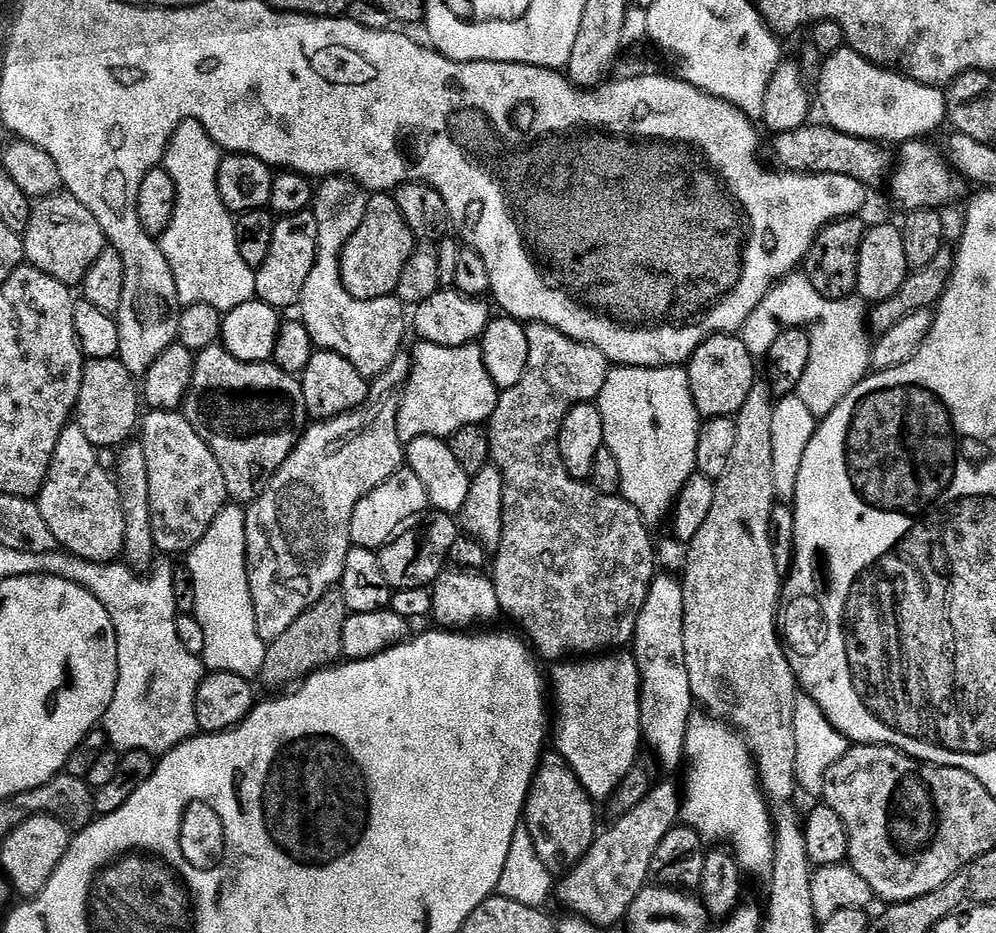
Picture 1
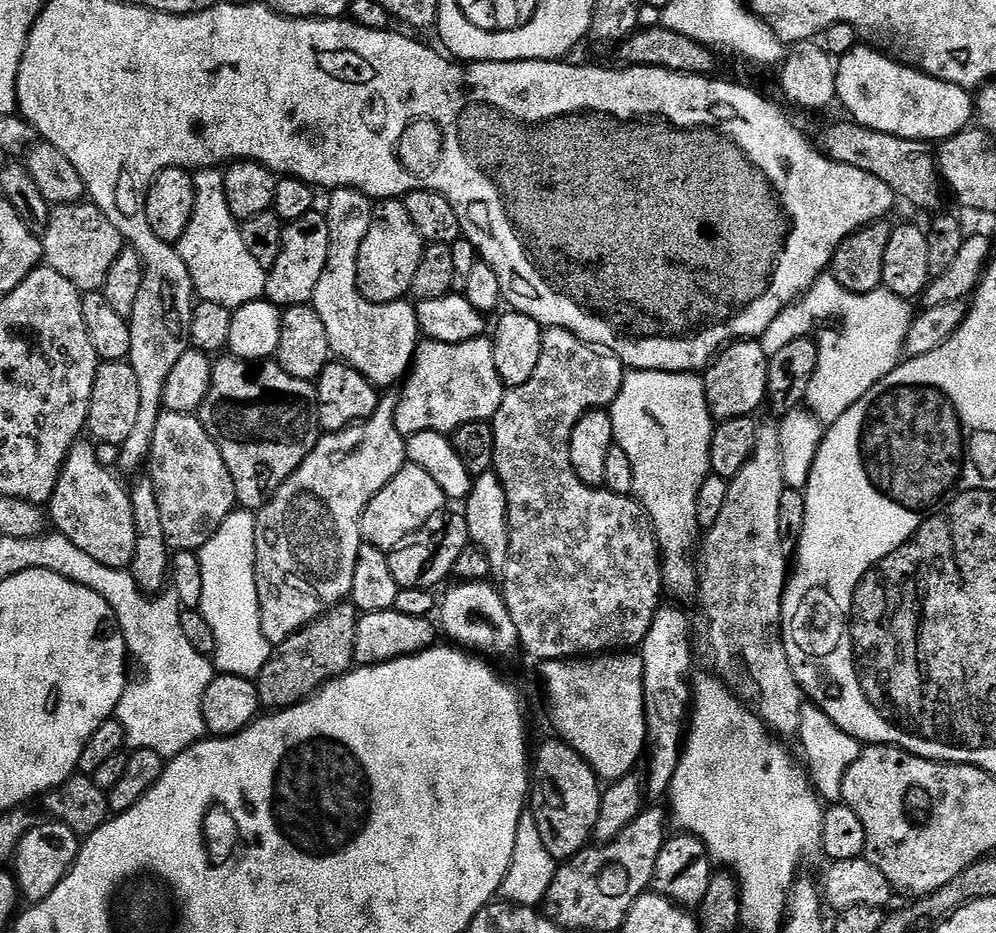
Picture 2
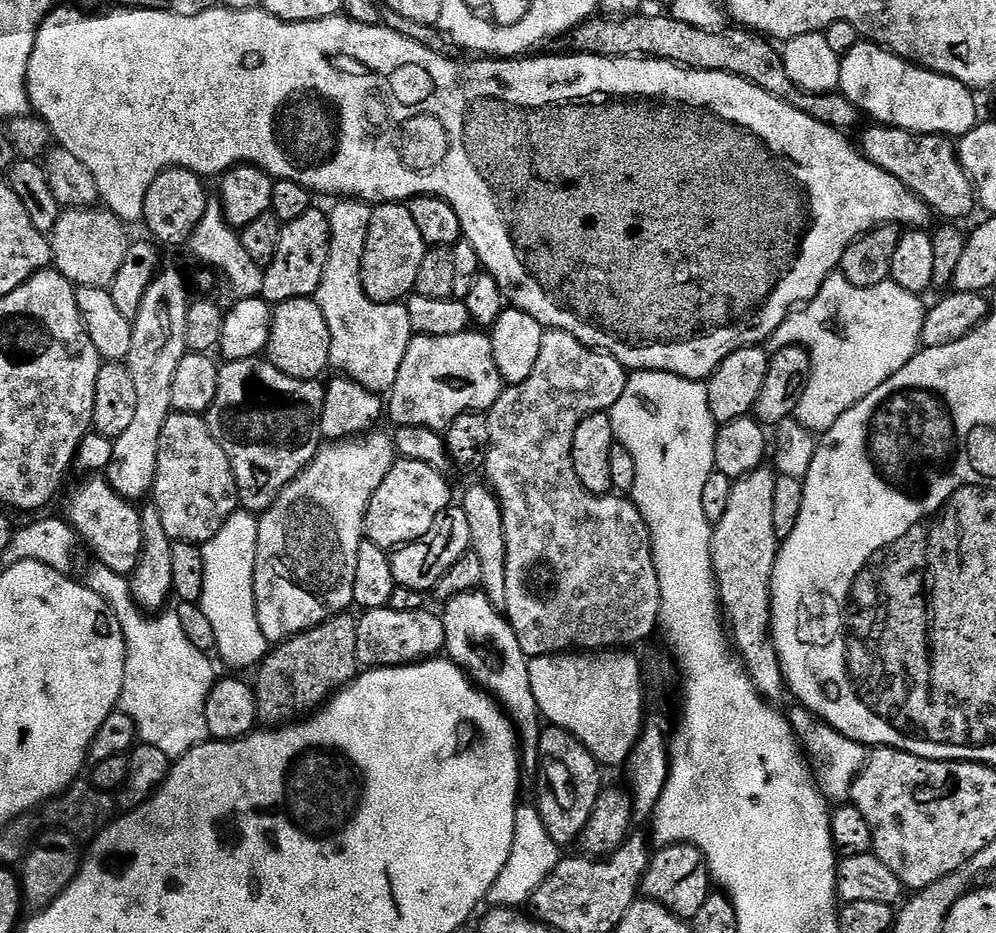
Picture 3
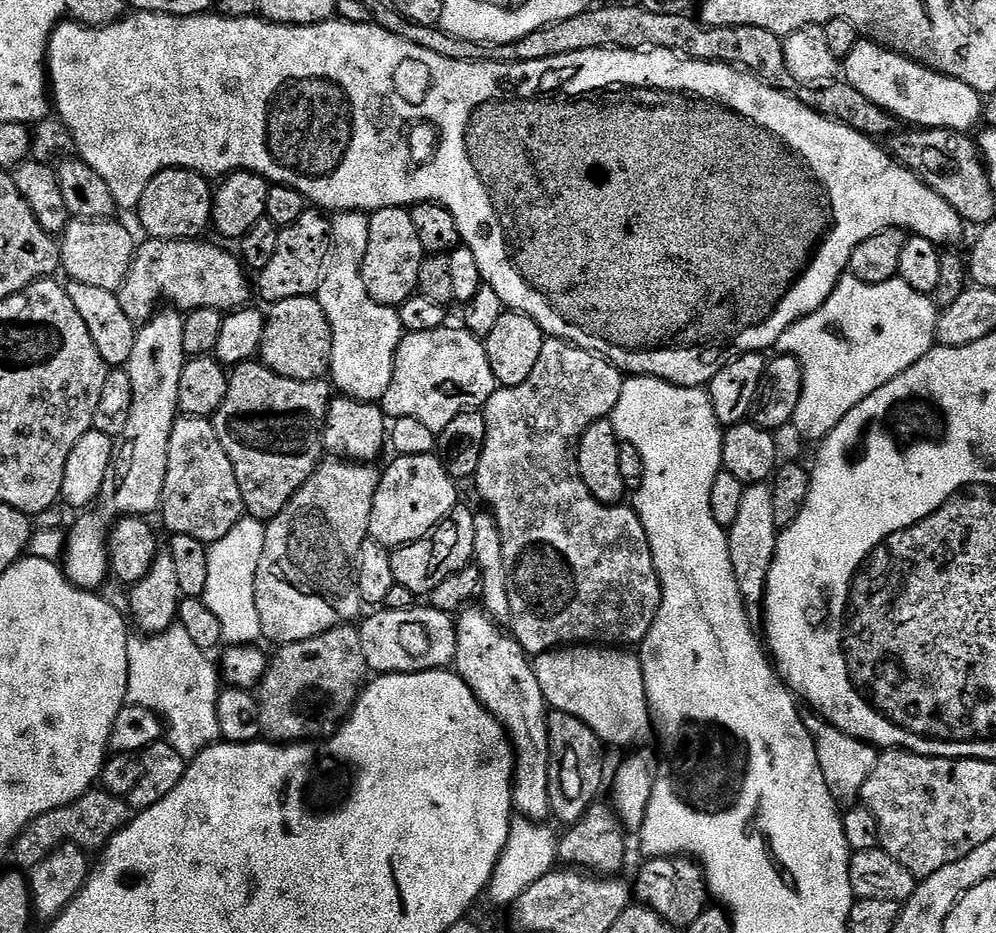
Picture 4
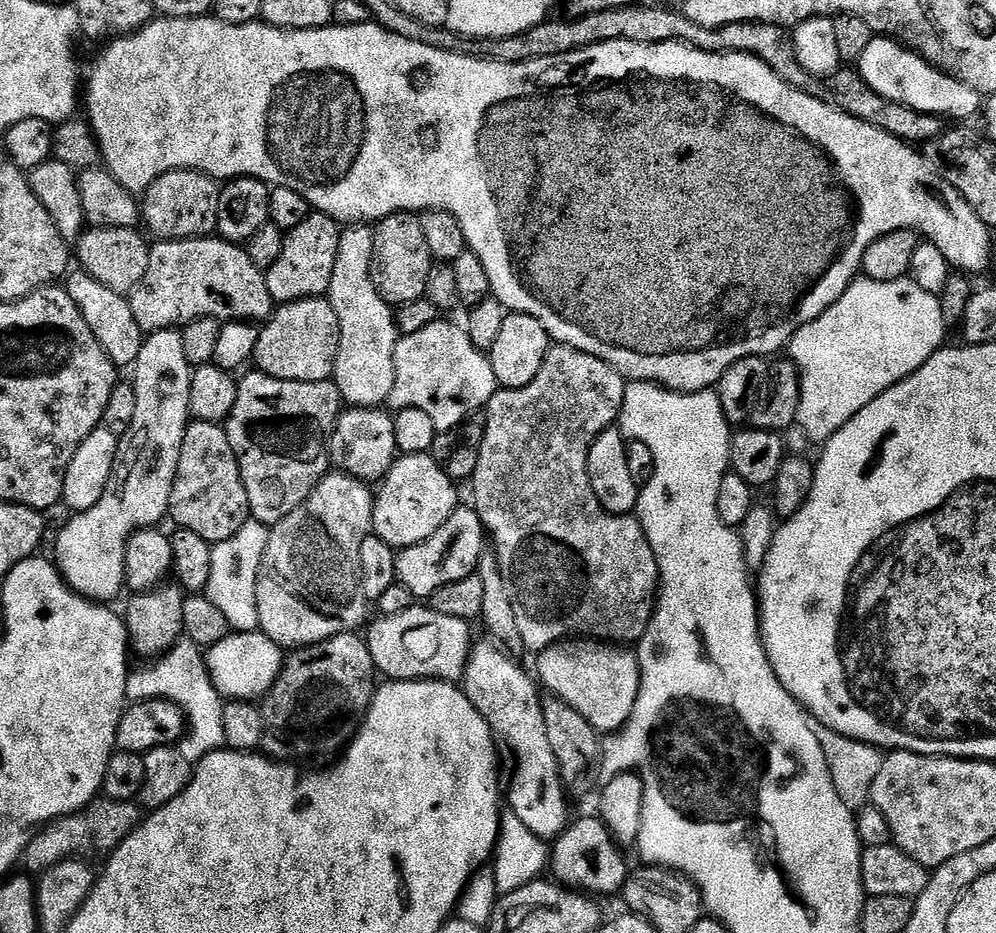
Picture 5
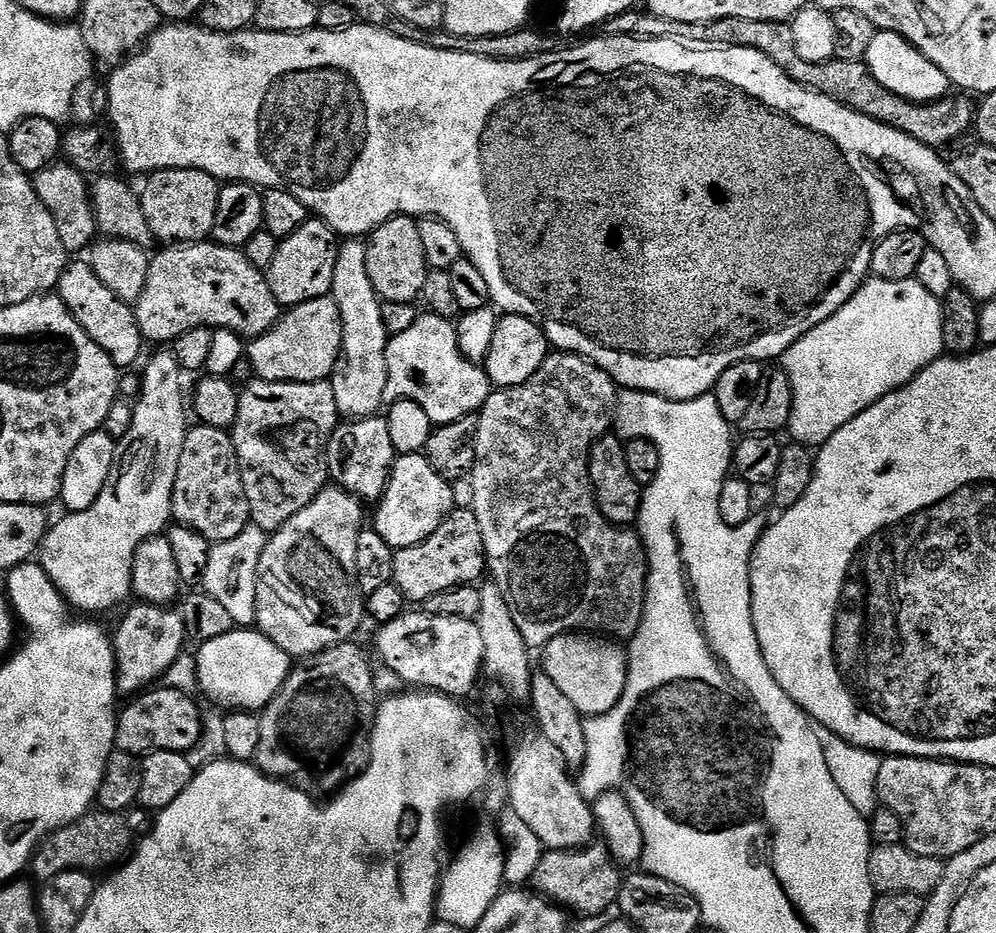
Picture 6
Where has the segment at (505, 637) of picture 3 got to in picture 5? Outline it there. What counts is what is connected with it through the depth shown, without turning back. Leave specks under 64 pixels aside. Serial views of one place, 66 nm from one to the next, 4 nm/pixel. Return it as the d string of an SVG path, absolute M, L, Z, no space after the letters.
M485 639L481 644L480 641L473 643L472 651L468 653L462 677L464 693L470 698L470 706L486 718L497 745L506 756L508 751L512 759L513 776L506 780L507 807L516 812L534 834L545 840L555 839L567 827L568 806L560 767L550 750L550 738L546 734L541 689L530 672L528 677L527 670L518 661L511 660L503 647Z

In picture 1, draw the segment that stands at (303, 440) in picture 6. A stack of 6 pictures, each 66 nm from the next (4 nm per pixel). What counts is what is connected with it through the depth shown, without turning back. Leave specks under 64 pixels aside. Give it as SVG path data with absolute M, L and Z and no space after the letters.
M213 346L198 352L196 365L194 366L194 374L192 375L192 385L189 386L187 395L184 396L182 411L190 422L190 426L194 426L194 430L198 430L200 437L207 442L214 456L218 458L218 464L222 466L222 474L226 478L226 490L228 491L229 497L241 506L251 504L253 500L258 499L260 495L264 493L264 487L274 478L274 474L282 466L282 462L286 462L286 458L290 458L290 454L298 446L300 437L304 435L305 428L309 427L310 424L306 398L302 394L300 380L297 379L295 375L283 372L282 369L273 362L247 364L231 356L222 346Z

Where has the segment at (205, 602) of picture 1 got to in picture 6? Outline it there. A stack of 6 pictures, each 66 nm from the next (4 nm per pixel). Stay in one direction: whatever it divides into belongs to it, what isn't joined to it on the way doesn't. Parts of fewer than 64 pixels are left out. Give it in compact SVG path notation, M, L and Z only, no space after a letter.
M250 526L238 538L219 541L211 549L209 562L202 575L203 591L226 606L233 625L252 626L256 624L258 601L256 580L260 577L260 559L270 539L263 528Z

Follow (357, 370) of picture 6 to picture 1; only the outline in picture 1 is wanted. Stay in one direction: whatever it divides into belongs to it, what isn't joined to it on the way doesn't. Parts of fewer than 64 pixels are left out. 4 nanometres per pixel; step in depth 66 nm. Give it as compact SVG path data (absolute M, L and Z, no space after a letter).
M329 176L319 181L314 211L320 248L316 251L314 270L302 290L298 312L301 312L302 322L308 327L317 349L342 354L342 358L354 362L363 376L375 378L401 355L404 335L410 332L410 320L408 316L404 317L406 306L395 295L359 300L346 290L340 276L340 257L354 230L362 226L362 218L366 218L368 213L369 199L369 193L350 176Z

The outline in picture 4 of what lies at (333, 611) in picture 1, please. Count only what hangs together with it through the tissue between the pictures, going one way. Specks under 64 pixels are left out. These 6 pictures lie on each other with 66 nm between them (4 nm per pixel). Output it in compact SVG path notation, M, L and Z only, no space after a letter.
M352 622L343 623L314 638L306 638L293 644L281 644L275 651L276 657L271 657L258 685L261 733L269 741L285 746L311 741L312 732L331 733L351 713L356 697L365 687L364 675L369 675L370 672L366 654L362 654L359 627Z

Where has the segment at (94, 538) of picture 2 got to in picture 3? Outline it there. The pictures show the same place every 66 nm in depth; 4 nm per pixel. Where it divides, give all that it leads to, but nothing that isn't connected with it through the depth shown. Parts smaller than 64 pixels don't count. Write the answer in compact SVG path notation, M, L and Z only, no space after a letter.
M84 478L76 489L68 496L68 505L63 515L77 537L96 555L95 559L118 574L131 577L138 566L138 558L142 554L144 539L142 538L141 509L131 500L124 500L108 485L107 479Z

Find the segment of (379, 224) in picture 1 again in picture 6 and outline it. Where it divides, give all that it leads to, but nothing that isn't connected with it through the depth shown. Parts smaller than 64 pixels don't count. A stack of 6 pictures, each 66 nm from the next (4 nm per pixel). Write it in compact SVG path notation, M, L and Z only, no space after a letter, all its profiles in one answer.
M394 216L382 226L372 231L366 240L366 274L370 274L370 282L381 301L411 305L424 291L424 280L429 269L424 262L420 225L413 217Z

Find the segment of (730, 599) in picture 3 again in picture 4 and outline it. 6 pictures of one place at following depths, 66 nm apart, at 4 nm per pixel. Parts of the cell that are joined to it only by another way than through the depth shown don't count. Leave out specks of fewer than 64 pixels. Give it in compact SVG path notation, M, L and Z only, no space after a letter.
M767 483L753 484L745 487L738 516L732 527L727 529L730 546L730 562L734 566L734 578L738 590L749 605L763 605L764 591L768 581L768 571L774 558L778 529L774 522L774 498Z

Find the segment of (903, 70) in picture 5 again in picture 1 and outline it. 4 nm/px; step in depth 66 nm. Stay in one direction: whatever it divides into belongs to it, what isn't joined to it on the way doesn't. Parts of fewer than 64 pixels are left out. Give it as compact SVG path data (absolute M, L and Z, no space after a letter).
M850 46L825 59L818 90L825 123L840 133L884 144L923 139L947 121L947 93L937 85L918 83L905 73L873 63Z

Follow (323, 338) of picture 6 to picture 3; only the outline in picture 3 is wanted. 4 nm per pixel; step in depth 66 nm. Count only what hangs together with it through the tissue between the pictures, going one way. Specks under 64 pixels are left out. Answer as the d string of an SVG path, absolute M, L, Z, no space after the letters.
M303 296L273 307L266 358L276 369L282 370L288 377L299 380L319 379L321 373L329 369L329 350L330 326L326 326L326 314L322 314L315 299Z

